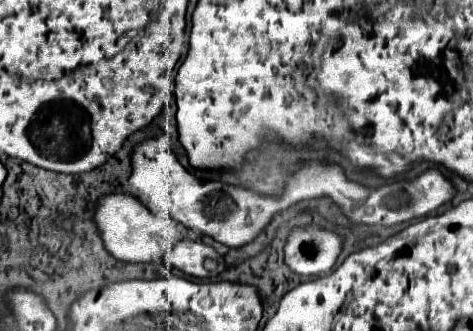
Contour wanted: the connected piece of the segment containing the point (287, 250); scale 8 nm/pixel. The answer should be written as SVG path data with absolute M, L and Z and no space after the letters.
M318 227L294 229L284 247L284 262L298 275L328 275L340 249L342 239L330 231Z

